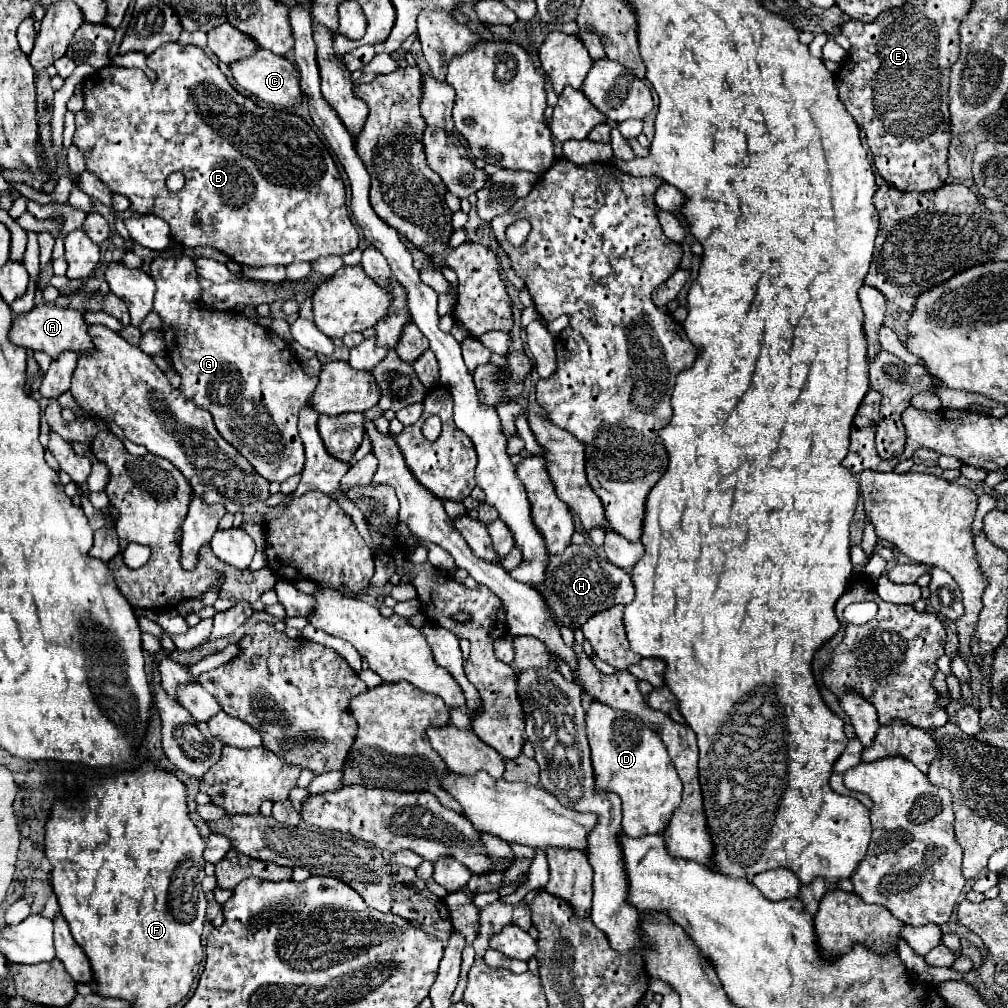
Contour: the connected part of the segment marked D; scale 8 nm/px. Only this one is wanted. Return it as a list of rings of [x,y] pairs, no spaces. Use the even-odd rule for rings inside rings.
[[[592,700],[586,710],[586,736],[592,752],[596,790],[614,792],[622,800],[622,832],[628,836],[662,834],[682,800],[682,782],[660,736],[636,714],[614,710]]]

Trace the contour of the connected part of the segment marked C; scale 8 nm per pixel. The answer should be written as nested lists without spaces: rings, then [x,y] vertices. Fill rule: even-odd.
[[[258,48],[252,56],[246,56],[234,64],[230,64],[230,72],[234,76],[234,80],[238,82],[240,90],[256,96],[258,100],[266,102],[266,104],[274,104],[274,106],[298,106],[302,102],[302,90],[298,88],[298,74],[296,74],[296,66],[282,58],[272,54],[270,50]]]

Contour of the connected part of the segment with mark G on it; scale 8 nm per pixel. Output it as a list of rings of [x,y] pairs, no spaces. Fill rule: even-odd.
[[[154,258],[150,276],[156,282],[154,312],[162,320],[166,354],[182,376],[180,392],[206,408],[220,436],[232,444],[268,482],[284,482],[304,468],[304,446],[298,436],[298,412],[310,400],[318,378],[304,374],[290,346],[272,330],[234,310],[222,314],[200,302],[200,282],[192,258]]]

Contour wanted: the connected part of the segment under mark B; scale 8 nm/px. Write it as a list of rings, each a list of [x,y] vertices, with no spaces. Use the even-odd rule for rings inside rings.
[[[168,42],[168,46],[162,46],[160,50],[148,56],[148,68],[156,72],[156,80],[150,80],[140,68],[120,68],[120,66],[108,64],[96,70],[92,76],[84,80],[84,108],[76,112],[74,144],[84,152],[86,168],[94,172],[114,194],[124,194],[130,200],[132,210],[136,210],[138,214],[154,214],[166,220],[170,226],[170,238],[174,244],[212,246],[242,266],[270,266],[270,264],[288,266],[292,262],[314,262],[320,256],[332,256],[332,254],[344,256],[352,252],[354,248],[358,248],[360,238],[346,210],[346,192],[344,192],[344,182],[340,178],[340,172],[328,148],[322,144],[318,134],[300,116],[290,114],[288,110],[276,110],[276,108],[270,108],[270,114],[266,114],[264,108],[254,104],[250,98],[242,96],[240,92],[236,92],[228,84],[220,68],[198,46],[178,46],[176,42]],[[172,172],[182,172],[186,178],[186,186],[180,192],[170,192],[166,188],[166,178]]]

